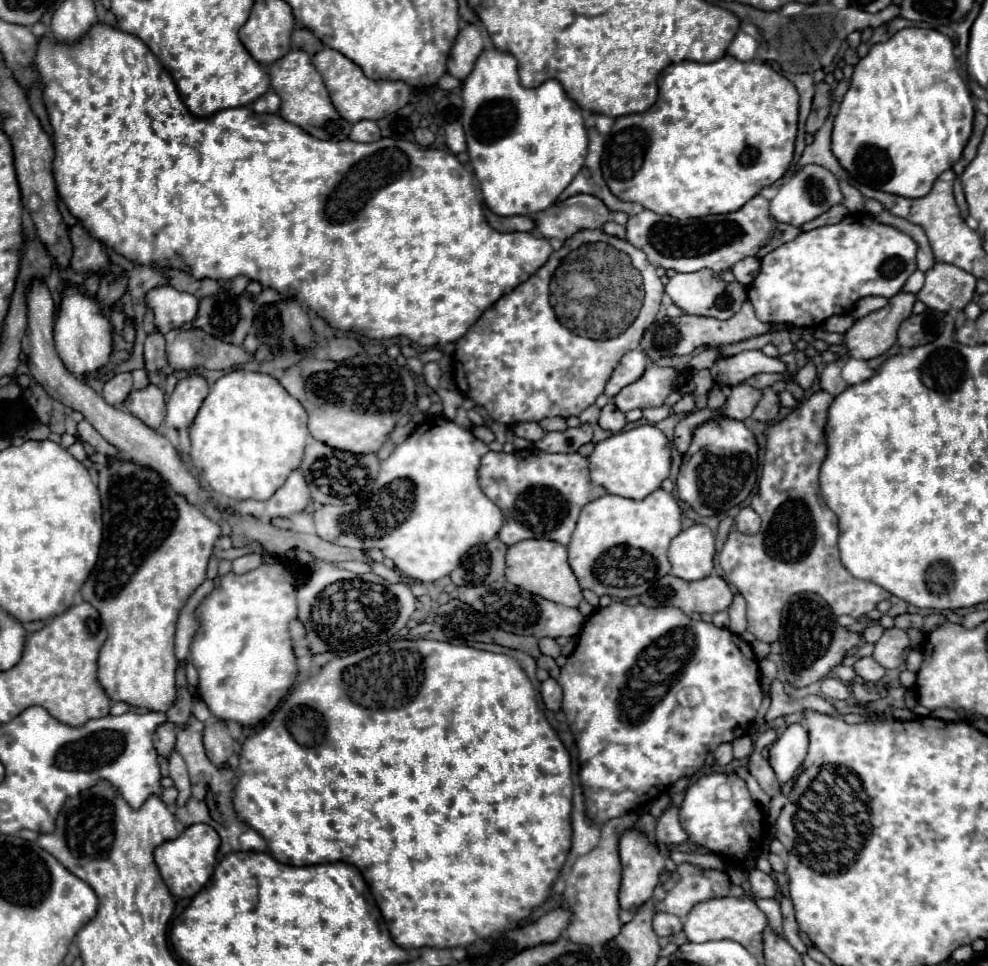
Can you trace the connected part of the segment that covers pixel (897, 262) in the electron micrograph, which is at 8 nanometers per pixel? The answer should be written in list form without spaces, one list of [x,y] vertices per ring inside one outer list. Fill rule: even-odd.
[[[858,212],[844,216],[838,224],[800,232],[794,240],[778,246],[760,260],[760,272],[748,286],[748,300],[762,322],[782,322],[798,328],[818,328],[834,314],[848,314],[864,296],[896,296],[908,276],[916,270],[918,244],[894,226]]]

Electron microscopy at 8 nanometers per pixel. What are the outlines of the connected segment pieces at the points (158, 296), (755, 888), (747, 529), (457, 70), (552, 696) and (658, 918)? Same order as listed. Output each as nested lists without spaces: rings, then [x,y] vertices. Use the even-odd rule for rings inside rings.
[[[172,286],[154,288],[148,294],[146,304],[154,310],[154,326],[164,334],[190,324],[198,312],[198,298]]]
[[[752,868],[750,874],[748,874],[748,880],[750,880],[752,892],[754,892],[756,898],[774,898],[776,882],[772,880],[772,876],[760,872],[758,868]]]
[[[742,508],[736,516],[736,528],[744,534],[756,534],[760,530],[760,516],[752,508]]]
[[[464,24],[464,28],[460,28],[454,40],[454,46],[450,50],[450,56],[446,62],[448,72],[454,78],[464,80],[472,72],[472,66],[482,50],[484,50],[482,32],[474,24]]]
[[[548,678],[548,680],[542,682],[540,694],[542,694],[542,700],[544,700],[544,704],[546,704],[548,710],[552,710],[552,712],[558,712],[560,710],[562,690],[560,690],[560,684],[554,678]]]
[[[656,912],[652,926],[658,936],[672,936],[682,930],[682,920],[676,918],[674,914],[668,914],[668,912]]]

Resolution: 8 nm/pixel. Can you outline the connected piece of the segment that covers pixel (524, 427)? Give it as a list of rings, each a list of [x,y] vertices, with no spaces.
[[[520,422],[512,430],[514,430],[516,436],[526,438],[526,440],[532,440],[532,442],[536,442],[536,440],[540,440],[544,436],[544,430],[536,422]]]

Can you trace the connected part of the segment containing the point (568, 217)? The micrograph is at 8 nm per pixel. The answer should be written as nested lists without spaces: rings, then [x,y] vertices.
[[[576,194],[534,214],[532,220],[544,238],[568,240],[578,230],[602,228],[610,220],[610,210],[596,196]]]

